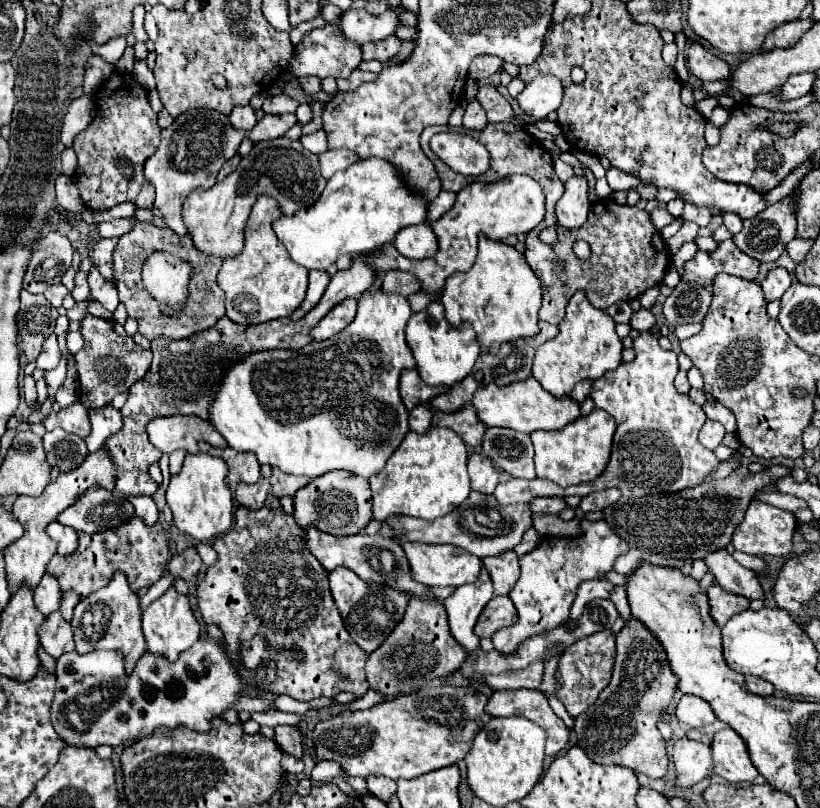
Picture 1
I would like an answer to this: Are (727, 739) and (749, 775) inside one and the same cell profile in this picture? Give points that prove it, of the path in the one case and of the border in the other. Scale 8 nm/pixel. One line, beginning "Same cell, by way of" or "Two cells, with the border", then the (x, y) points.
Same cell, by way of (734, 757)

